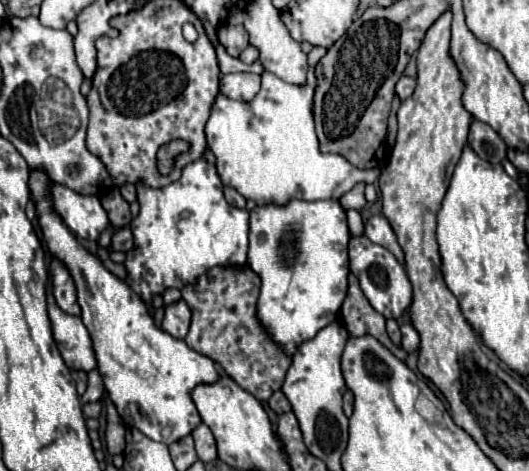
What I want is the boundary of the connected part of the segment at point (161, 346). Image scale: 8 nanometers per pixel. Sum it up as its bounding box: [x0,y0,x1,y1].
[30,170,220,444]

